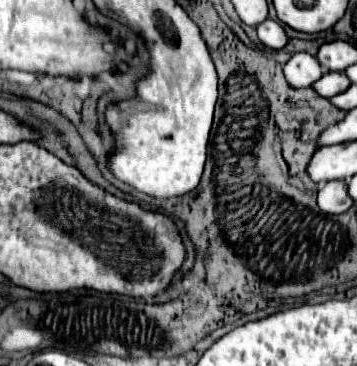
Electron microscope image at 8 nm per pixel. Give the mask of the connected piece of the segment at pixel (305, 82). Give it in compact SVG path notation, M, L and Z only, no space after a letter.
M298 52L292 54L292 58L286 62L284 74L288 84L292 84L292 88L310 88L316 80L324 76L324 68L320 66L318 58L306 52Z

